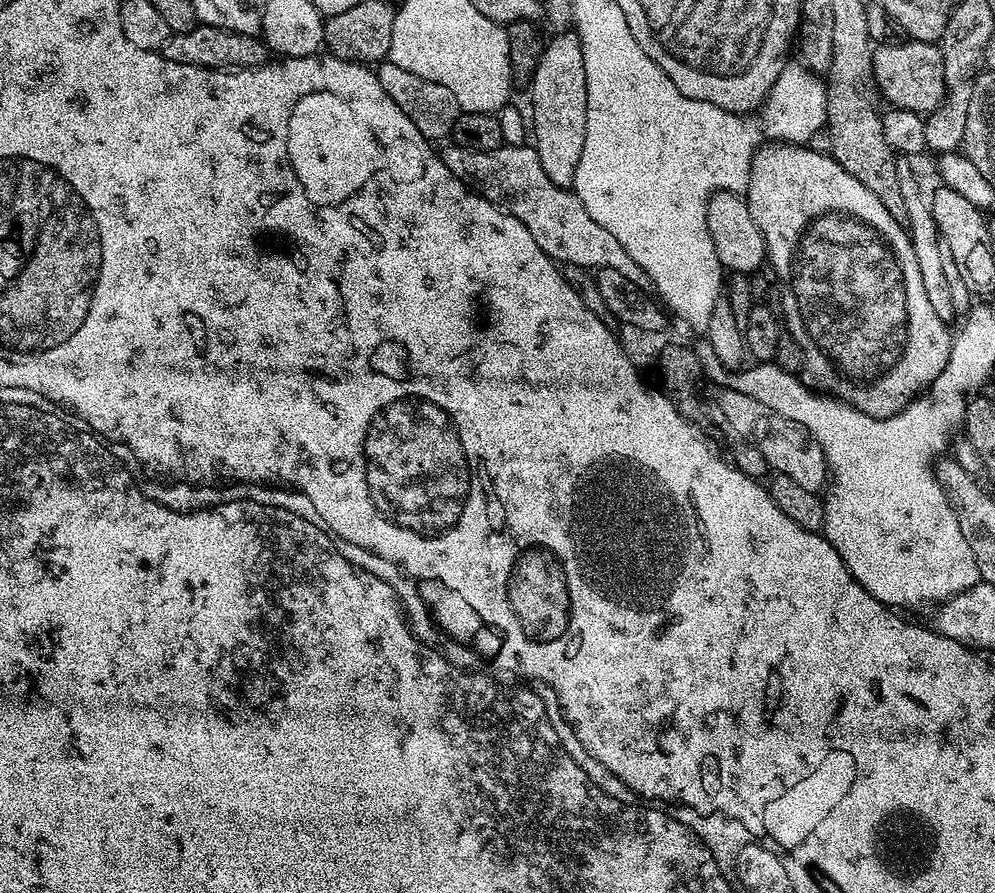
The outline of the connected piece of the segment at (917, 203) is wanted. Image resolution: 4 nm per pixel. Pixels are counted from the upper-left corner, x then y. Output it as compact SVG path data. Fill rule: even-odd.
M908 156L897 157L896 171L898 173L899 186L901 187L902 199L905 201L907 212L906 226L914 252L917 255L919 269L922 273L922 282L925 283L925 289L929 295L930 306L934 307L944 323L951 323L952 318L957 315L954 300L951 297L950 285L947 284L946 273L943 271L942 261L942 241L939 237L937 224L934 222L932 210L932 197L928 190L924 190L919 178L918 172L914 168L913 159Z

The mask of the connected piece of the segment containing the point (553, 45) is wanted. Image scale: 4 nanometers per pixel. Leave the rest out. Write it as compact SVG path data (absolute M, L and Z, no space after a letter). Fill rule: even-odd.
M575 30L560 32L545 43L530 91L530 132L534 140L536 136L534 147L542 162L542 170L546 170L556 186L571 189L576 183L578 158L582 158L582 145L586 142L586 70L582 42Z

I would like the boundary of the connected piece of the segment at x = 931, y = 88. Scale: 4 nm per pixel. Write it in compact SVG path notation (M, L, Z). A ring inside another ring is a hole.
M911 38L903 42L877 43L872 49L872 75L879 95L883 99L885 96L893 109L927 114L944 101L944 56L939 43Z

